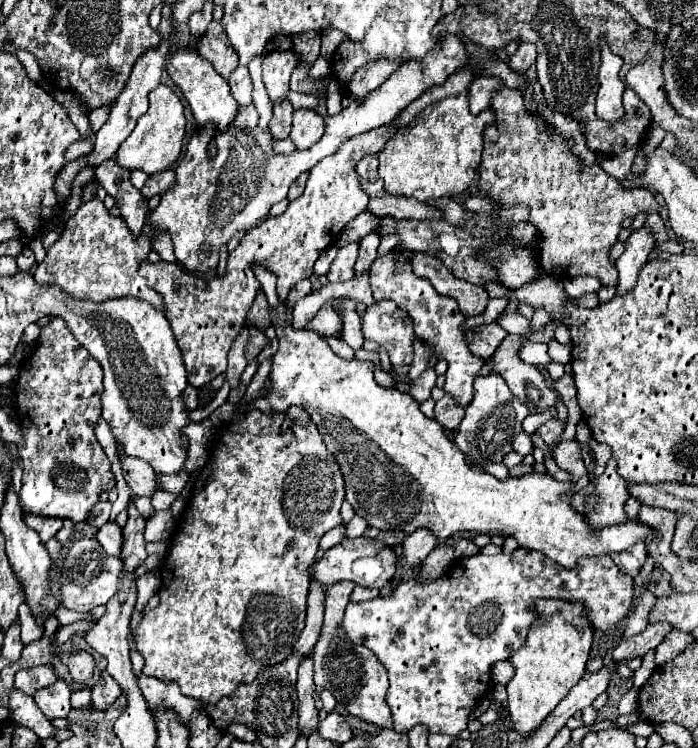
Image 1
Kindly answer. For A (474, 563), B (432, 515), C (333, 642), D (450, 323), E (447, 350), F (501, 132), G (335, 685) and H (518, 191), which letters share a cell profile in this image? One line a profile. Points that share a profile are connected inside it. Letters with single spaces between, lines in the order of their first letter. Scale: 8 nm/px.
A
B
C G
D E
F H

